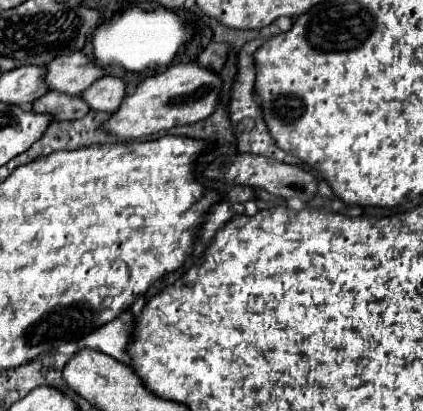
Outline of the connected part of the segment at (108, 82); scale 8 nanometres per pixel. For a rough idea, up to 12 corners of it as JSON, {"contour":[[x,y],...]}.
{"contour":[[117,77],[95,81],[81,97],[93,111],[115,113],[127,97]]}

